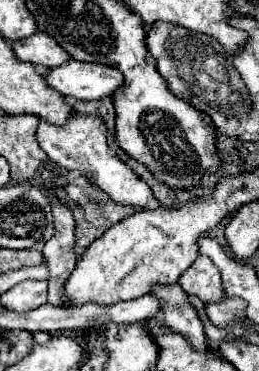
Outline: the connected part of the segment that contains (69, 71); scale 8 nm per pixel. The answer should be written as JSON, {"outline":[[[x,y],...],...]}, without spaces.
{"outline":[[[71,59],[71,63],[63,63],[61,67],[51,69],[45,79],[61,95],[71,95],[83,101],[113,97],[115,89],[123,87],[121,71],[107,65],[83,63],[75,59]]]}

